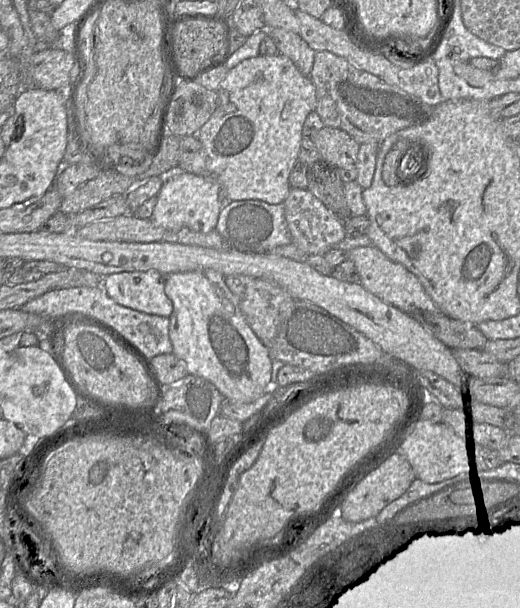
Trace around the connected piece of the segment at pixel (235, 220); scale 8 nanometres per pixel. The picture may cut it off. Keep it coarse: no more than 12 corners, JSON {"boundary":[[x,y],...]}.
{"boundary":[[226,202],[216,230],[242,253],[292,243],[285,205]]}

